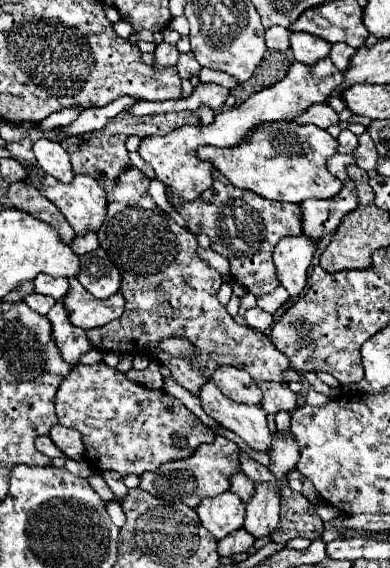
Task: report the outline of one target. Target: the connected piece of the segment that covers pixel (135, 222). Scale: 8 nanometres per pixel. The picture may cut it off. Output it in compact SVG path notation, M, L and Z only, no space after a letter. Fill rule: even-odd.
M207 106L153 116L131 116L121 112L109 120L105 128L71 136L61 142L71 156L73 172L93 176L107 192L107 216L103 226L97 230L97 236L99 246L121 270L119 292L127 302L121 318L85 332L91 348L155 360L167 366L173 380L195 396L199 396L201 386L207 382L207 378L211 378L215 366L221 364L247 370L255 382L285 382L283 372L289 368L287 356L279 352L263 332L257 332L249 326L239 326L229 316L227 308L219 304L217 292L223 284L221 276L197 256L195 234L177 226L173 218L157 208L147 192L151 180L131 164L125 148L129 134L169 134L171 130L187 124L207 126L213 122L213 118L215 114ZM169 336L187 338L199 356L191 362L187 358L173 358L171 354L157 352L157 342Z

